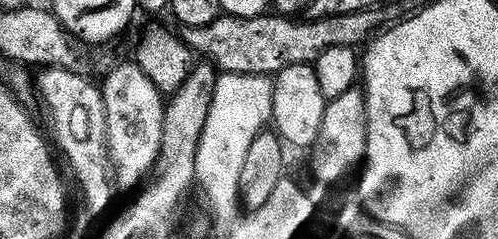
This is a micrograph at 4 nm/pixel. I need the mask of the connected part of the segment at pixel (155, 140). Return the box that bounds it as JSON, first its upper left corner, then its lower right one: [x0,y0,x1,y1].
[99,63,166,190]

